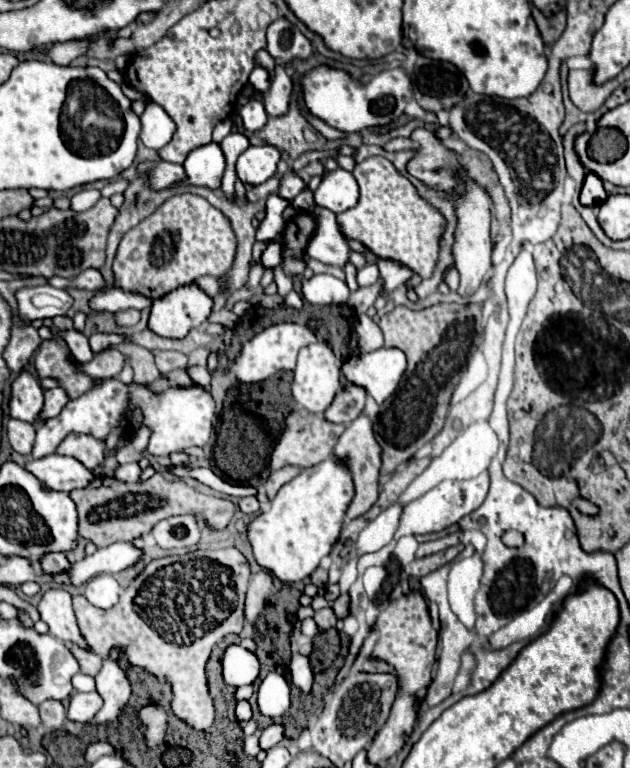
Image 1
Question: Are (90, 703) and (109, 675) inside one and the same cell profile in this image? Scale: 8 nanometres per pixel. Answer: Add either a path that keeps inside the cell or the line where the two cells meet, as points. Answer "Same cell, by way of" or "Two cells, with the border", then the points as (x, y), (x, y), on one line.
Two cells, with the border (96, 714), (102, 709), (103, 706), (103, 698), (101, 698), (100, 694), (97, 692)

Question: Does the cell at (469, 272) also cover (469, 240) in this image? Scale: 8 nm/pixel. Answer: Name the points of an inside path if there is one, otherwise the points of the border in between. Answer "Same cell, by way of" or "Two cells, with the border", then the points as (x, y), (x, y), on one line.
Same cell, by way of (473, 253)

